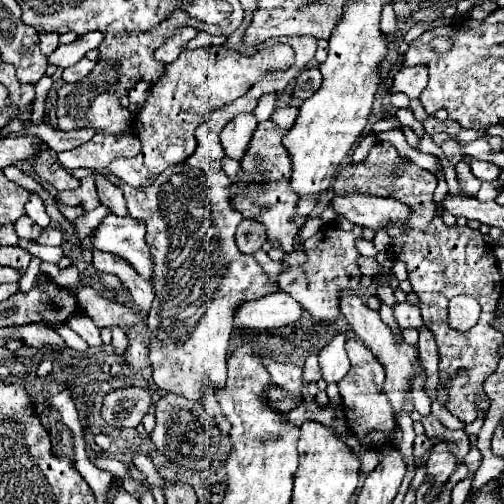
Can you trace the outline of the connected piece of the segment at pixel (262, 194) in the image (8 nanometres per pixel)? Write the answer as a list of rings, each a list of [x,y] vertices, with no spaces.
[[[265,120],[265,122],[259,122],[255,132],[253,132],[253,138],[249,142],[249,148],[241,160],[241,170],[243,174],[239,174],[237,180],[233,180],[231,188],[233,188],[233,194],[231,198],[235,200],[233,202],[233,208],[237,208],[237,212],[243,214],[243,218],[251,218],[251,220],[257,220],[265,226],[267,230],[267,240],[271,242],[273,248],[281,248],[283,252],[293,252],[293,238],[295,234],[299,232],[299,228],[305,224],[305,216],[297,218],[297,200],[299,196],[289,188],[289,172],[291,172],[291,160],[289,160],[289,154],[285,152],[285,146],[281,144],[285,132],[271,120]]]

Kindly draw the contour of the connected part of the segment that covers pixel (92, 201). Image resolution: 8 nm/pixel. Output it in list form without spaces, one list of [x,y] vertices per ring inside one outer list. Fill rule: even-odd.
[[[81,178],[79,188],[75,188],[75,190],[57,192],[57,200],[65,206],[81,206],[83,210],[93,210],[101,204],[99,196],[97,196],[95,182],[89,178]]]

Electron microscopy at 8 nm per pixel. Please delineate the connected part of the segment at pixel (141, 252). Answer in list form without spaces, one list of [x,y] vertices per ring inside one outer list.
[[[105,216],[91,236],[91,244],[105,252],[115,252],[125,258],[133,268],[145,278],[151,280],[153,262],[151,252],[145,242],[145,224],[131,216]]]

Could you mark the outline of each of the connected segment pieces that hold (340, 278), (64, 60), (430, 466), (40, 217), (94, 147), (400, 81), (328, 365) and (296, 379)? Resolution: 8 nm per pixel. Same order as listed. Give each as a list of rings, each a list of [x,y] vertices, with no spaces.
[[[323,226],[313,238],[305,242],[309,262],[293,270],[285,270],[281,278],[277,278],[281,290],[291,294],[313,316],[313,322],[325,322],[325,324],[335,322],[339,318],[339,290],[343,288],[355,290],[355,286],[359,286],[361,274],[355,262],[359,256],[355,240],[359,236],[361,236],[361,226],[355,226],[351,232],[343,232],[335,226]]]
[[[89,32],[85,36],[79,36],[75,42],[63,46],[59,44],[57,50],[47,58],[49,66],[57,66],[57,68],[69,68],[73,66],[77,60],[81,60],[85,56],[85,52],[97,48],[103,40],[101,32]]]
[[[437,442],[431,450],[431,456],[429,456],[429,462],[425,466],[425,472],[427,476],[435,476],[435,484],[433,484],[433,490],[439,488],[457,468],[457,458],[449,452],[447,448],[447,442]]]
[[[29,194],[29,202],[27,202],[27,214],[29,214],[29,218],[33,220],[33,222],[37,222],[41,228],[47,228],[49,226],[49,216],[47,216],[47,212],[45,212],[45,206],[43,206],[43,202],[41,202],[41,198],[39,196],[35,196],[35,194]]]
[[[95,134],[89,142],[73,150],[59,152],[57,162],[67,170],[89,168],[97,174],[105,174],[109,160],[123,154],[137,154],[137,148],[139,148],[139,140],[133,134],[125,134],[121,136],[121,140],[117,140],[117,136]]]
[[[425,66],[399,68],[397,74],[393,76],[391,92],[403,92],[409,98],[419,98],[425,86],[427,86],[427,68]]]
[[[337,334],[333,340],[329,340],[329,344],[319,354],[321,374],[327,384],[331,382],[337,384],[349,372],[349,358],[345,354],[343,344],[345,344],[345,336]]]
[[[265,356],[265,368],[272,382],[288,394],[301,394],[302,368],[291,363],[275,362]]]

